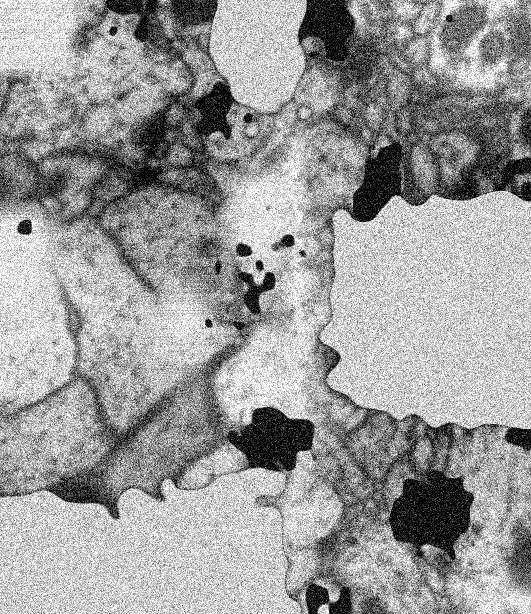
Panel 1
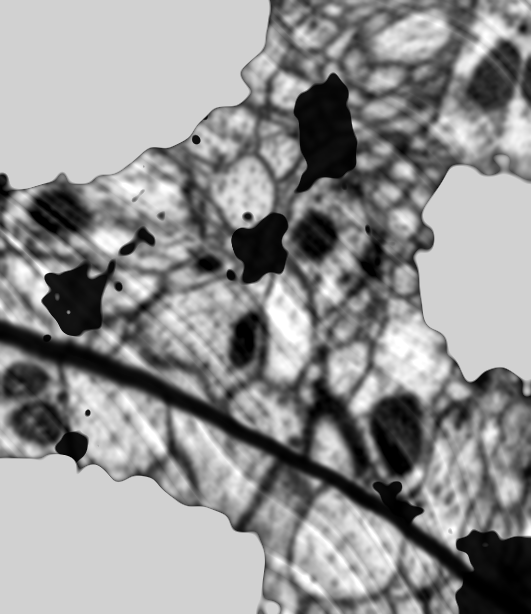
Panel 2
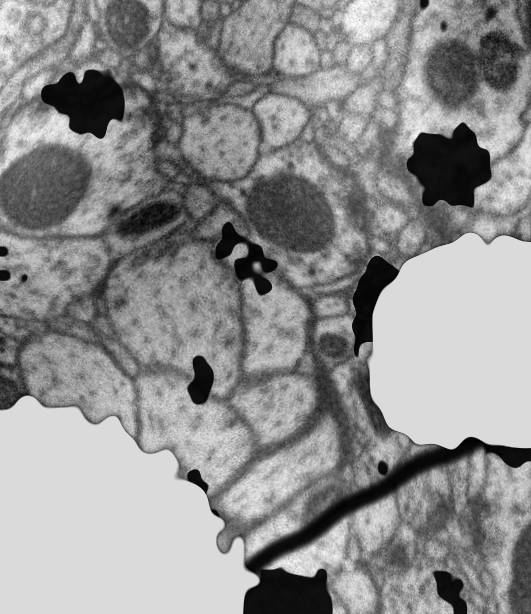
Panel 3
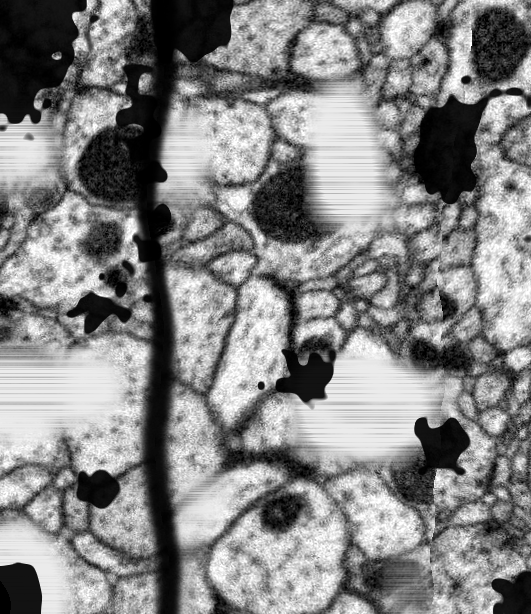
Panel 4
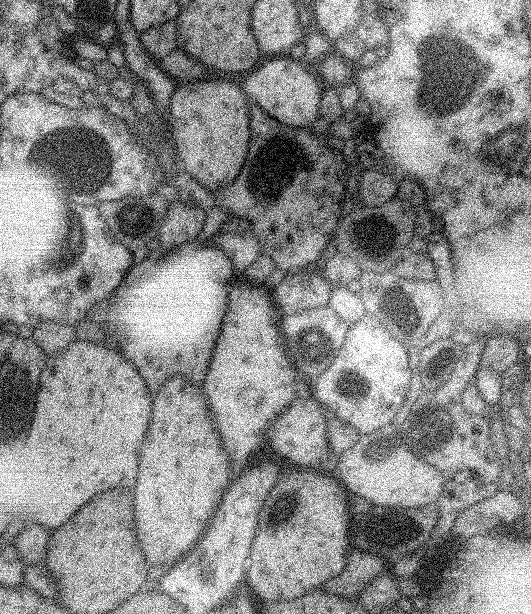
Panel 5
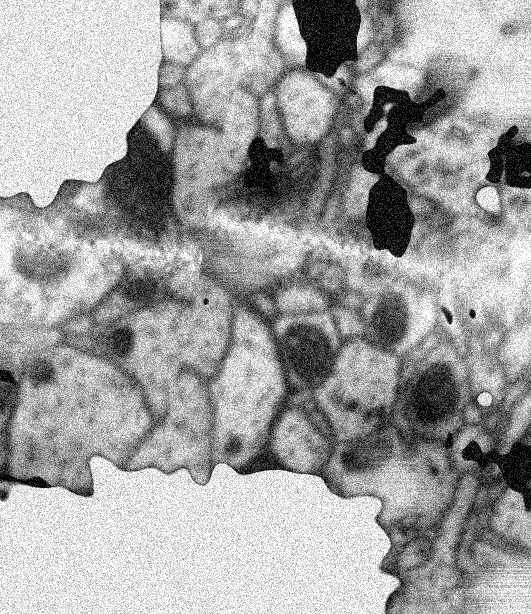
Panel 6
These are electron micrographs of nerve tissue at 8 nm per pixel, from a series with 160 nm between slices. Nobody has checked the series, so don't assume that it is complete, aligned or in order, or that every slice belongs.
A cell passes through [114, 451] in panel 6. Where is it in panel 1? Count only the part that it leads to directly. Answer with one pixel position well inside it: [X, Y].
[16, 328]

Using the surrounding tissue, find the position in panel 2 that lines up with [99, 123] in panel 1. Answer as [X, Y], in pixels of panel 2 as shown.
[123, 222]

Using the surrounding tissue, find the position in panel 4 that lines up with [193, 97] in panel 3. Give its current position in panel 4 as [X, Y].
[186, 90]

